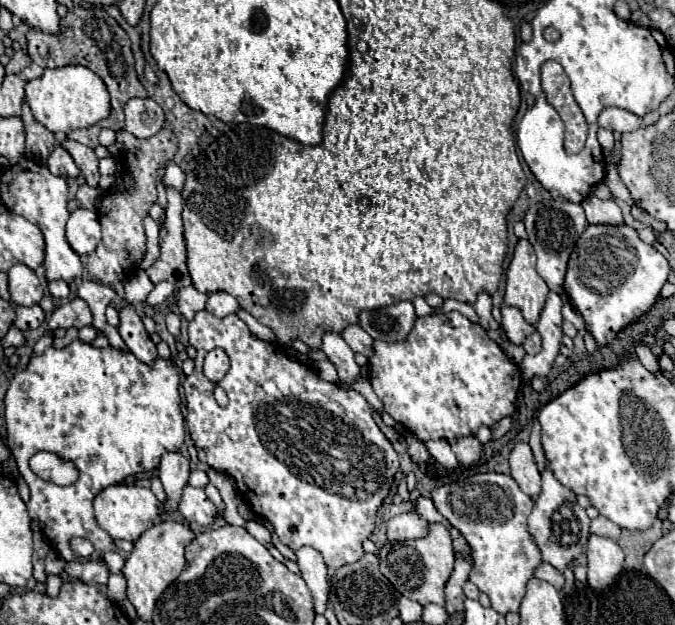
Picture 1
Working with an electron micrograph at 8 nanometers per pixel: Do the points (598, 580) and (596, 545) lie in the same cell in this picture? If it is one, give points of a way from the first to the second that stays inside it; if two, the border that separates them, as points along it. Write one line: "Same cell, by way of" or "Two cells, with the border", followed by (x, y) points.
Same cell, by way of (606, 560)

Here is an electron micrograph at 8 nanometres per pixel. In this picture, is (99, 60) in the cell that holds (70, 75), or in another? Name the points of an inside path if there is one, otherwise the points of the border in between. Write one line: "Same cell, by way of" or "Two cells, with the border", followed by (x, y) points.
Two cells, with the border (45, 69), (79, 65), (95, 72), (97, 76), (103, 79), (110, 94), (111, 113), (107, 118)

